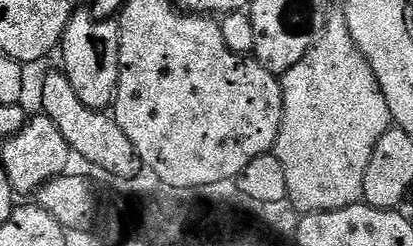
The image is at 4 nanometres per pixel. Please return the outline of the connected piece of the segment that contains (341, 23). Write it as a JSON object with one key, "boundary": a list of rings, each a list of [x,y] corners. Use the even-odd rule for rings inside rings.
{"boundary":[[[331,17],[327,21],[326,30],[320,35],[318,43],[310,47],[310,53],[304,56],[304,60],[300,60],[300,64],[296,64],[296,68],[292,68],[287,74],[281,75],[280,81],[282,83],[282,95],[284,96],[282,127],[278,133],[278,139],[274,141],[272,152],[278,157],[280,164],[284,164],[284,172],[288,176],[289,205],[294,205],[298,212],[302,214],[319,214],[322,210],[339,210],[345,206],[355,205],[362,198],[364,172],[368,172],[368,160],[372,160],[372,152],[376,148],[380,136],[384,136],[384,132],[388,132],[392,128],[392,119],[388,104],[384,100],[384,92],[380,92],[380,84],[376,80],[368,60],[364,60],[364,56],[358,50],[358,45],[352,40],[345,17]]]}

